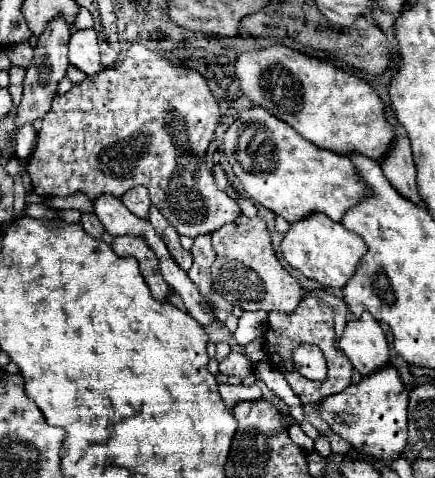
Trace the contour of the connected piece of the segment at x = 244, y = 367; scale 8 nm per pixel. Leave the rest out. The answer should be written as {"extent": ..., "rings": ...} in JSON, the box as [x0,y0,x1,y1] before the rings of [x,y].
{"extent":[219,351,253,377],"rings":[[[231,351],[221,363],[219,363],[219,373],[223,375],[235,375],[235,377],[245,377],[253,373],[253,363],[243,355],[243,353],[235,353]]]}

